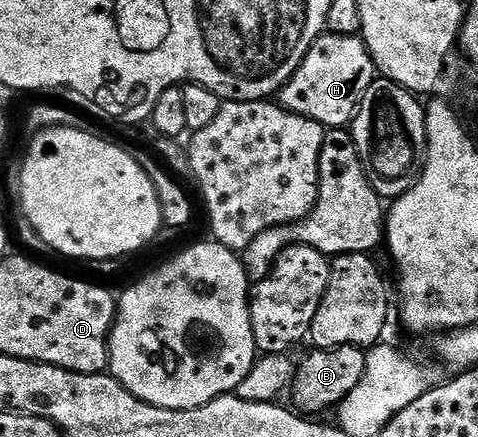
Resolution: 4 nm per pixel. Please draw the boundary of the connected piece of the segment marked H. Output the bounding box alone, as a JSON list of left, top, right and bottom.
[277,32,377,128]

